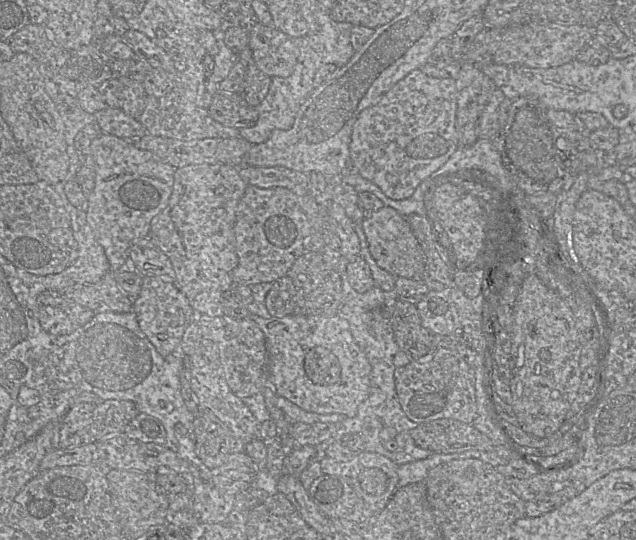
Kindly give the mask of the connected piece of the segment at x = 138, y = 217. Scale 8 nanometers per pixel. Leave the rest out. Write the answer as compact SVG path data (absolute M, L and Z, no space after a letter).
M101 133L92 140L90 150L93 157L95 185L87 196L84 210L94 238L104 249L109 262L108 272L94 286L98 291L103 308L116 313L128 313L132 311L133 298L127 296L119 288L114 275L117 271L127 267L130 246L141 238L149 237L151 220L168 204L173 188L175 168L163 162L152 152L136 147L132 141L106 133Z

